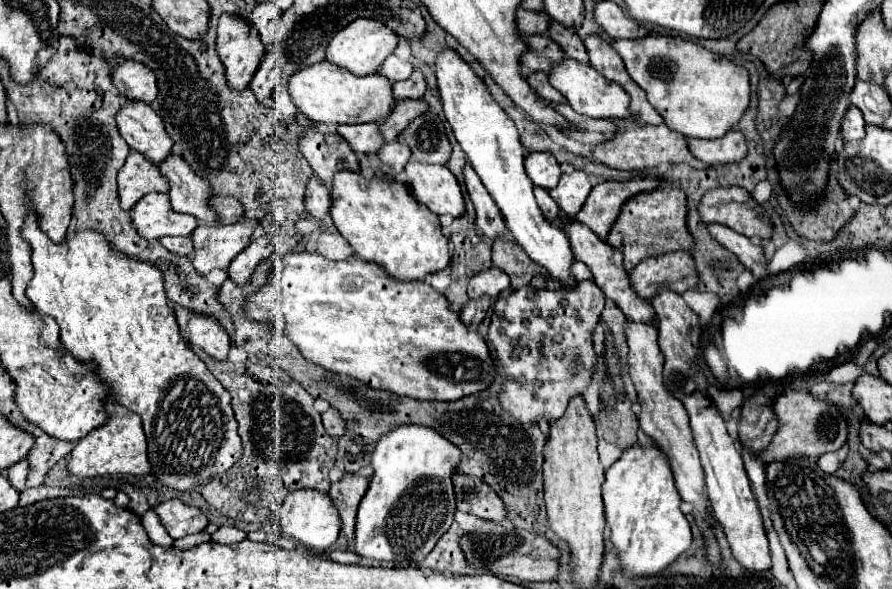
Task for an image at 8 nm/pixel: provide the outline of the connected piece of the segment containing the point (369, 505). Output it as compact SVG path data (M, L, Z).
M400 424L384 434L370 458L374 478L358 508L354 550L366 560L410 564L424 560L454 520L456 494L452 476L460 458L458 446L420 424Z

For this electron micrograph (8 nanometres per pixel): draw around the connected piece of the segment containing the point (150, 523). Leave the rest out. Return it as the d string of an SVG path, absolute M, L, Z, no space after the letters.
M148 510L144 516L142 516L142 526L144 530L148 532L148 538L154 542L154 544L160 544L160 546L172 546L174 540L164 532L162 524L158 522L158 516L154 514L154 510Z

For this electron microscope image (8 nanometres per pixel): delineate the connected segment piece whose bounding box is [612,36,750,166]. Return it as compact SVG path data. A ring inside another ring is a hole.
M674 36L616 40L612 42L612 48L624 60L630 78L646 90L650 104L662 114L666 126L678 130L684 136L690 136L686 138L688 150L698 160L712 166L732 164L746 156L744 136L738 130L730 130L738 124L738 118L742 118L750 102L750 82L746 68L736 66L728 58L706 50L700 44Z

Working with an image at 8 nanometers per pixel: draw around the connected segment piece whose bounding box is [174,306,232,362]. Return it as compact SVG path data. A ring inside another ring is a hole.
M176 306L174 310L180 334L182 338L186 338L186 342L202 348L214 360L222 362L228 358L232 340L226 330L218 322L214 322L214 318L198 318L196 314L190 314L190 310L182 310L182 306Z

